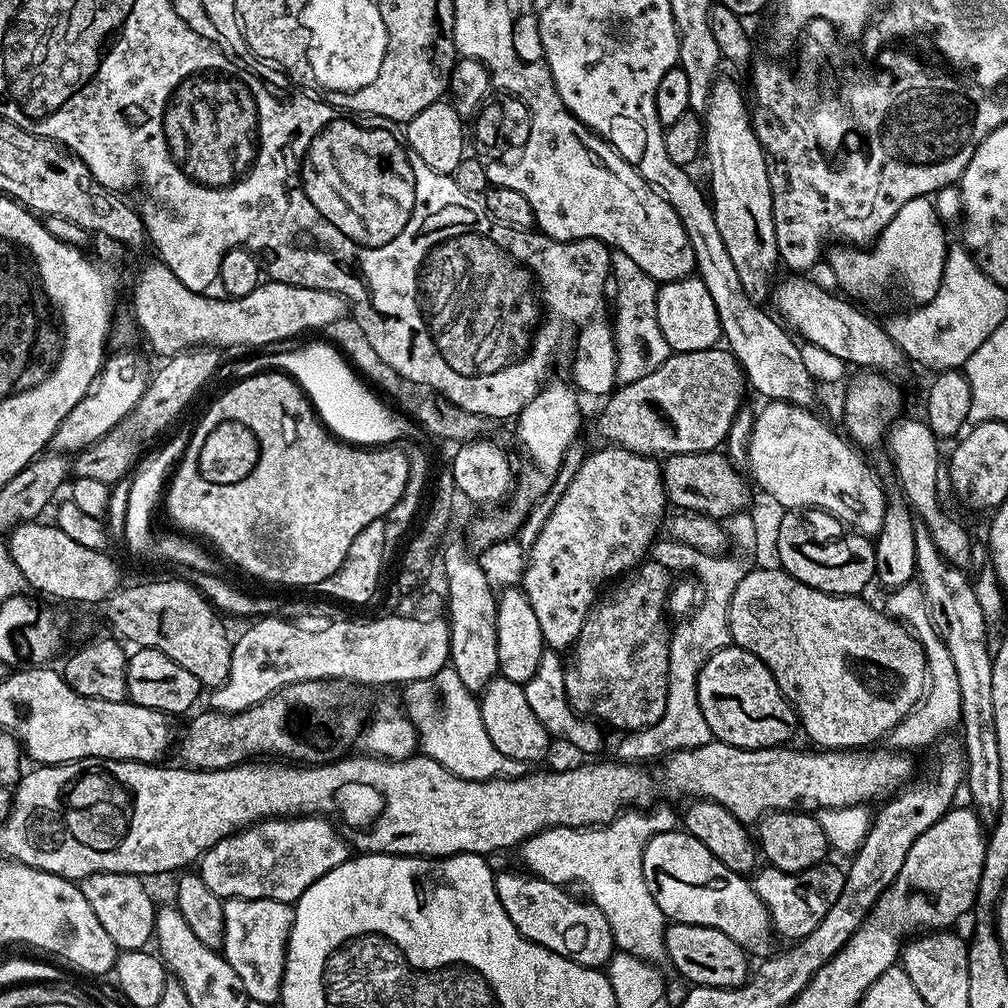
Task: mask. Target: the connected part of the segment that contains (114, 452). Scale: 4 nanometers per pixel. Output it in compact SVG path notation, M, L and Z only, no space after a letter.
M204 346L191 352L177 353L161 363L164 365L149 379L148 388L143 392L135 409L98 443L77 453L72 462L73 475L97 479L109 486L127 475L137 461L136 456L143 440L150 440L164 431L185 410L212 374L214 376L217 373L222 362L220 356L222 354L218 348Z

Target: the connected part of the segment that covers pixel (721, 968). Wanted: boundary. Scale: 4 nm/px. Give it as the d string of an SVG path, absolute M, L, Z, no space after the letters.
M675 922L669 923L664 930L664 955L667 963L672 963L689 980L687 983L692 986L699 986L701 988L742 988L750 975L750 964L748 968L748 960L750 961L749 953L745 952L742 946L738 946L738 942L734 942L734 938L726 938L726 934L722 934L722 930L714 930L710 926L694 926L693 924L678 924Z

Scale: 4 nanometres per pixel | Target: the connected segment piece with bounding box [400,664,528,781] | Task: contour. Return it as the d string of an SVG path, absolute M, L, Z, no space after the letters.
M451 664L444 665L433 677L433 685L440 694L440 708L433 709L424 699L425 688L421 681L415 680L401 687L401 707L408 720L415 726L419 751L446 766L451 773L467 780L512 779L527 773L528 766L523 760L512 759L502 754L486 732L479 699L463 685Z

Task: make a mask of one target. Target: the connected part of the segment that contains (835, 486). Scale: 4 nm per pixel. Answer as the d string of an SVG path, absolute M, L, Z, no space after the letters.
M773 400L763 406L765 408L760 413L755 413L748 443L746 464L747 467L752 467L751 479L754 484L756 479L757 486L766 495L773 496L781 504L781 509L821 508L822 511L845 520L852 527L849 529L853 533L869 538L879 535L890 500L889 497L884 497L884 488L880 485L879 478L872 473L871 466L859 456L861 453L839 431L836 433L830 425L823 424L815 416L815 411L800 408L796 404L786 404L781 400Z

